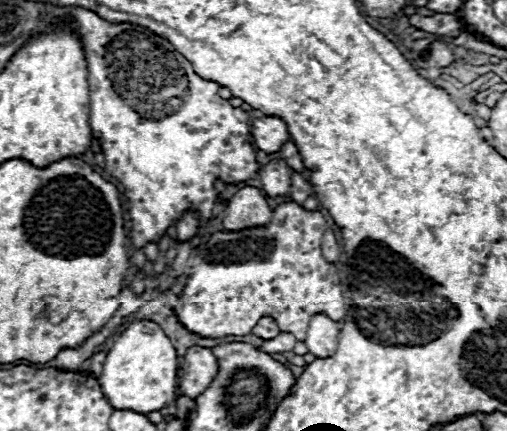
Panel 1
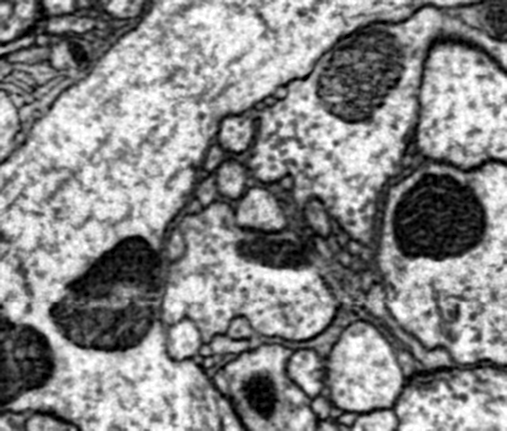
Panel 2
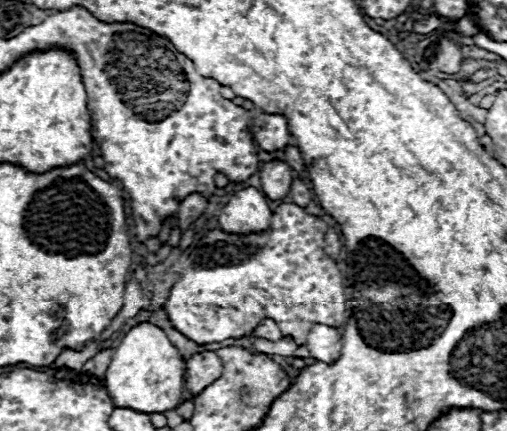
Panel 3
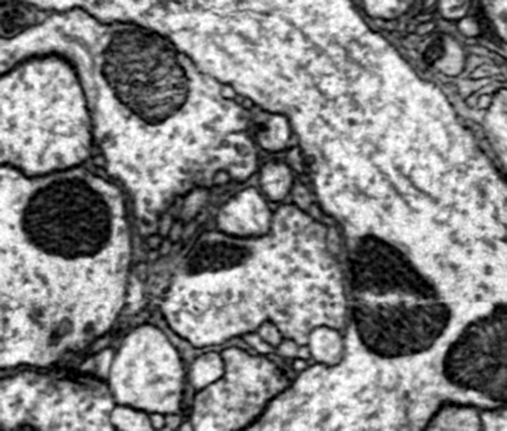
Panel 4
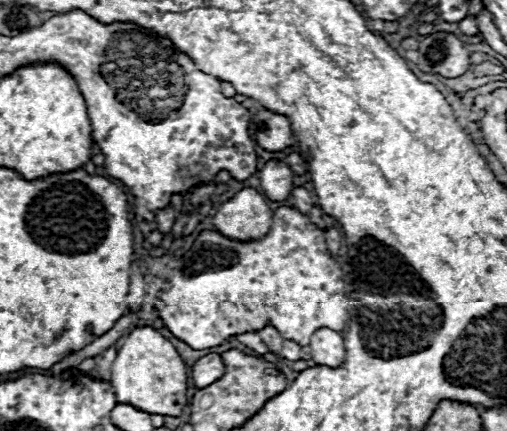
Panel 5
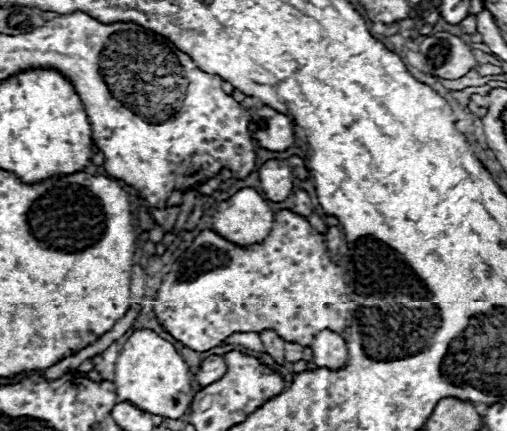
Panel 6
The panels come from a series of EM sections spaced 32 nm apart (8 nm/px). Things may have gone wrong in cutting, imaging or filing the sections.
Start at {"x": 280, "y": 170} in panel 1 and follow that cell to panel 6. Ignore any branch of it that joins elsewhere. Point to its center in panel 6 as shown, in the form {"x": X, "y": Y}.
{"x": 277, "y": 178}

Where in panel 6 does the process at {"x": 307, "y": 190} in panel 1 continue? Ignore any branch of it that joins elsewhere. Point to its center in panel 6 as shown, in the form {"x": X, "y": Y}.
{"x": 304, "y": 207}

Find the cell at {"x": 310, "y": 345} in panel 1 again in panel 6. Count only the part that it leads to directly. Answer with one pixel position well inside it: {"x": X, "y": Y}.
{"x": 330, "y": 351}

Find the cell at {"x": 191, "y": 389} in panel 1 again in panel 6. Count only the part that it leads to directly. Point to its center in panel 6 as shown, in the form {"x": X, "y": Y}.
{"x": 213, "y": 368}

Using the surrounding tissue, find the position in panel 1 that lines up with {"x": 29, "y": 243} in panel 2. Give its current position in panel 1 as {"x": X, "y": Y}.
{"x": 477, "y": 243}

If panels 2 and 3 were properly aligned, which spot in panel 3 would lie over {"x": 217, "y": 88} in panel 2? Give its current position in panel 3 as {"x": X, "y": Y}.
{"x": 289, "y": 88}

